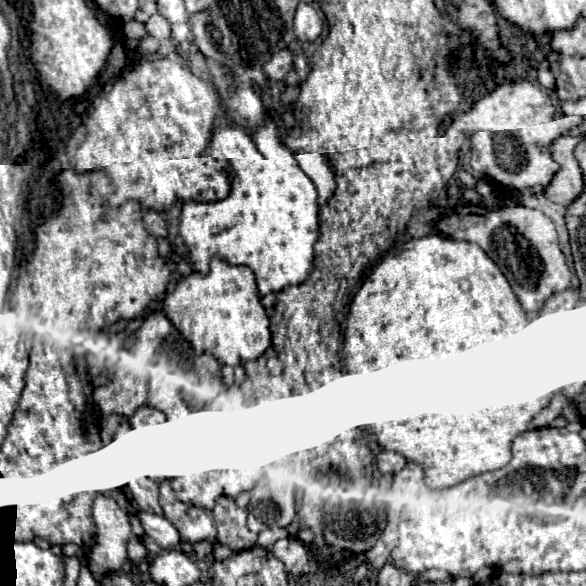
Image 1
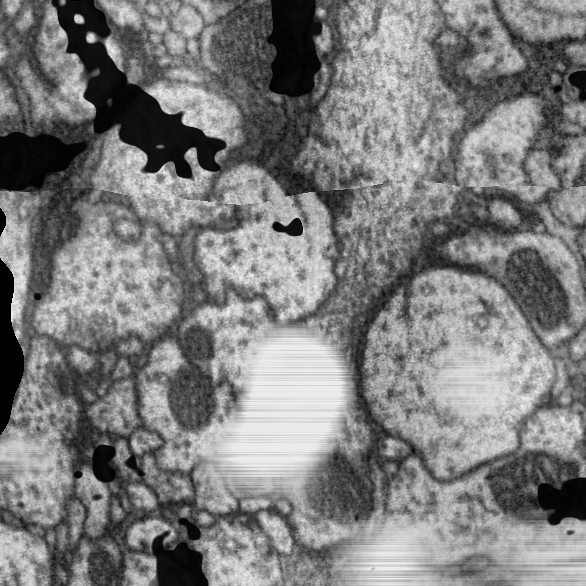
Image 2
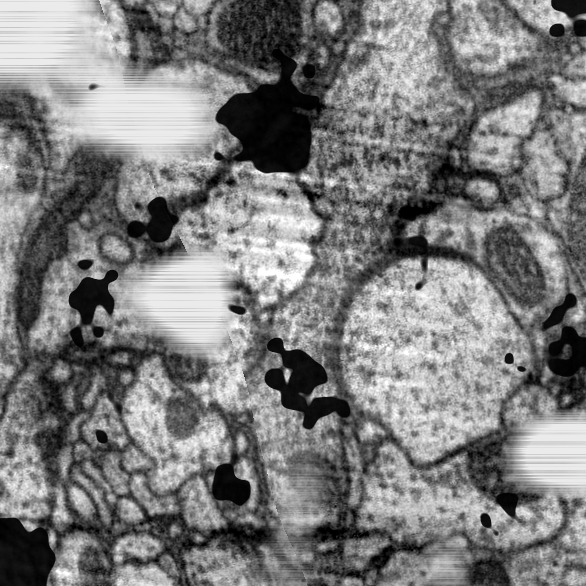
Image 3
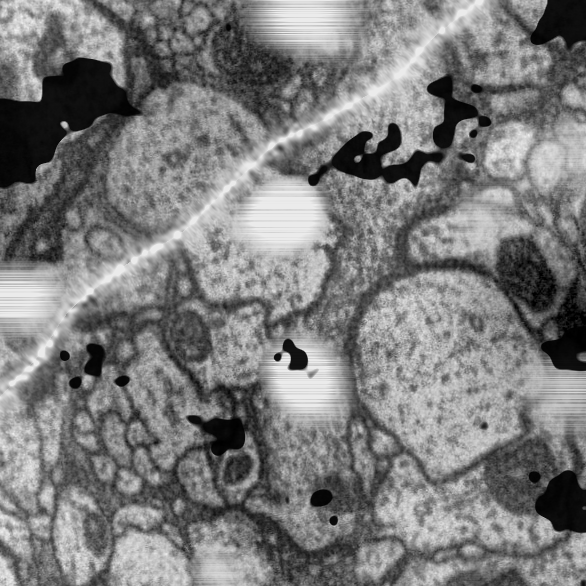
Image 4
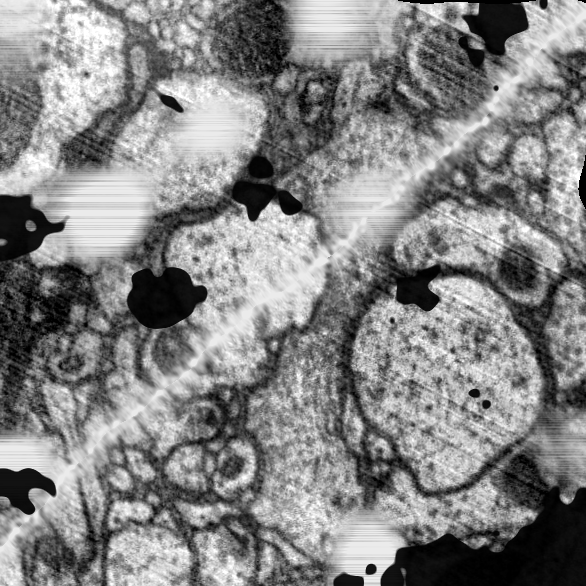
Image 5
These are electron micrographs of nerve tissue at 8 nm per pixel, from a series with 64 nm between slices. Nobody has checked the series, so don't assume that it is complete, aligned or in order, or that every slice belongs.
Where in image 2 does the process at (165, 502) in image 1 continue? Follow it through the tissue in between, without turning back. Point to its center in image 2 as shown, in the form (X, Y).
(171, 488)

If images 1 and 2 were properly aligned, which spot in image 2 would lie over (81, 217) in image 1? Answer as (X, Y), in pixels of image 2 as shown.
(97, 242)

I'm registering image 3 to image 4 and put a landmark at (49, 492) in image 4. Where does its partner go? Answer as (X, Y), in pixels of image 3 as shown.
(46, 518)

